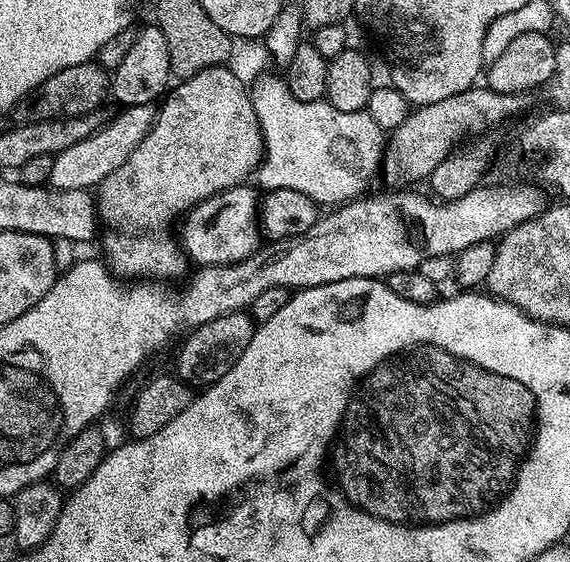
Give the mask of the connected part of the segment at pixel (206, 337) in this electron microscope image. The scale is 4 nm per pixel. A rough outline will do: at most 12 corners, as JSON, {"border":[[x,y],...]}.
{"border":[[249,311],[220,314],[181,341],[173,371],[195,390],[248,350]]}

